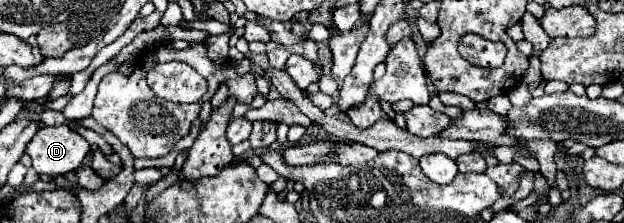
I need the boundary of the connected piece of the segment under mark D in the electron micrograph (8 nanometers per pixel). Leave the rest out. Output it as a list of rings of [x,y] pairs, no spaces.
[[[53,125],[53,127],[43,127],[35,133],[31,143],[27,145],[27,153],[33,159],[33,169],[39,175],[45,173],[45,175],[55,177],[55,175],[63,175],[77,169],[89,153],[89,143],[69,125]]]

